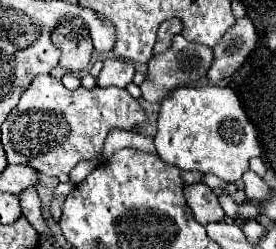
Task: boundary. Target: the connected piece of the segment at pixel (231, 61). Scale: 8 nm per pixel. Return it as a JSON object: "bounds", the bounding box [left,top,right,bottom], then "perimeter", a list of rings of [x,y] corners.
{"bounds":[209,19,257,81],"perimeter":[[[237,19],[235,27],[225,33],[223,41],[213,47],[215,65],[209,69],[209,79],[219,81],[231,77],[239,67],[243,67],[249,53],[255,49],[257,33],[249,19]]]}

